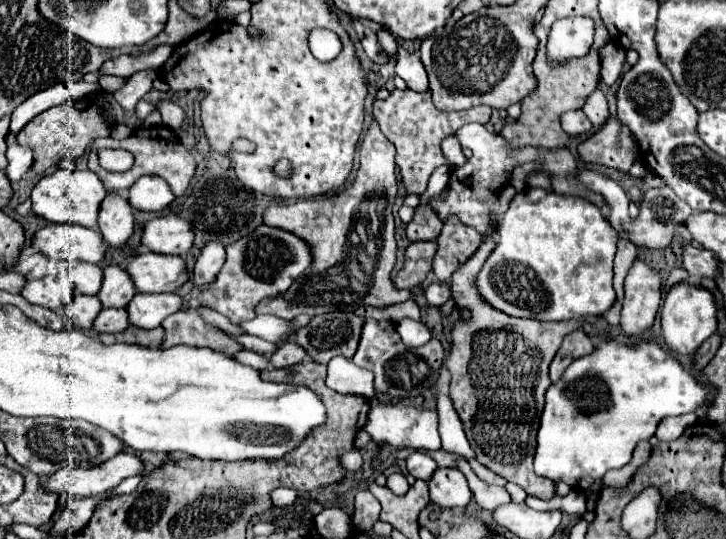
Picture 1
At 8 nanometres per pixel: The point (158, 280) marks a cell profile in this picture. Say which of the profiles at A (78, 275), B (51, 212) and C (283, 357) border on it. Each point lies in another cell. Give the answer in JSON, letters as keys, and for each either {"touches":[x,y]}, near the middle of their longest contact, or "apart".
{"A":"apart","B":"apart","C":"apart"}

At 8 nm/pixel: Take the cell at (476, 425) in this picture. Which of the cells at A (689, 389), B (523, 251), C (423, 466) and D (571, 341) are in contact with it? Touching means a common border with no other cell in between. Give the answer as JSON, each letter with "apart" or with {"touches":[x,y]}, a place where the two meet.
{"A":{"touches":[536,439]},"B":{"touches":[506,312]},"C":"apart","D":{"touches":[557,351]}}

